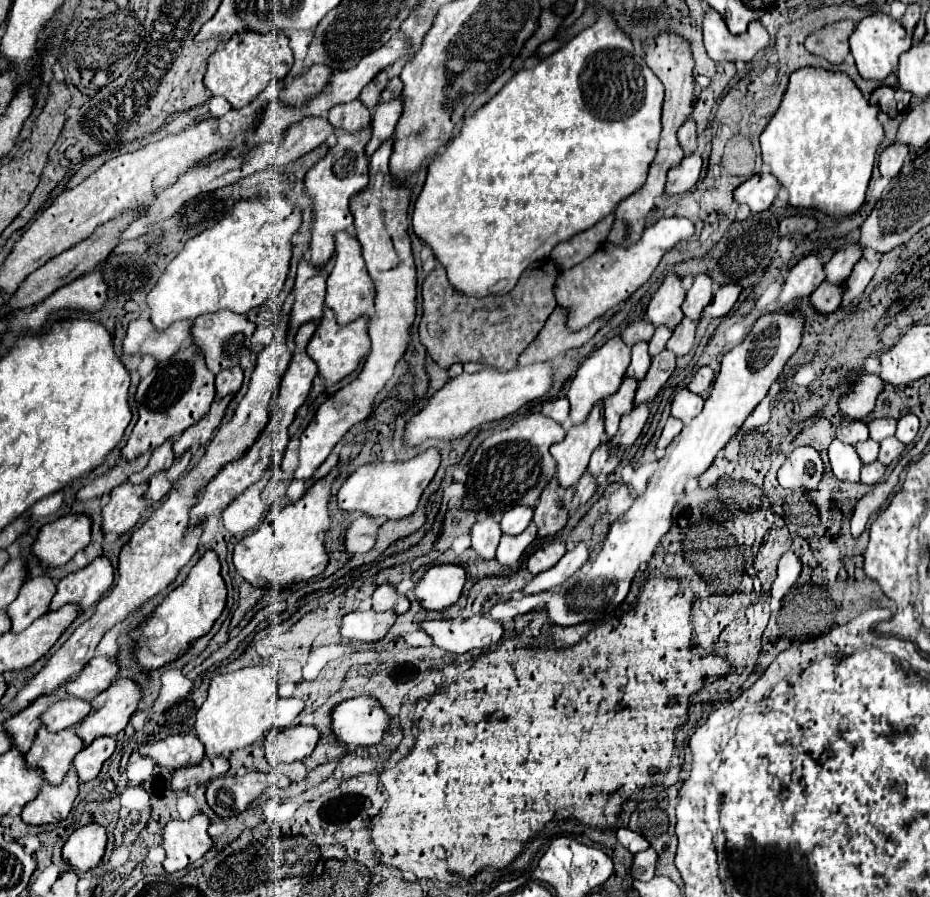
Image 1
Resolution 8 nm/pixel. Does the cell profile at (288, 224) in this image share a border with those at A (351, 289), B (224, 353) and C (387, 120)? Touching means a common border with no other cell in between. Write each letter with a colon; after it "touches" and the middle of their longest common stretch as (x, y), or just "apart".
A: apart
B: touches (219, 310)
C: apart

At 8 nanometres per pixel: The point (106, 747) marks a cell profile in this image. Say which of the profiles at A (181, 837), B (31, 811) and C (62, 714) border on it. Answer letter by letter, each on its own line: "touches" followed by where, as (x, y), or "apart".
A: apart
B: touches (76, 774)
C: apart

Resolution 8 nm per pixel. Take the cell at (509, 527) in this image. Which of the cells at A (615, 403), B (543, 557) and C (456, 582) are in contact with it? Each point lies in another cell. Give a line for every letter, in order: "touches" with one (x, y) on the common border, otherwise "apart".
A: apart
B: apart
C: apart

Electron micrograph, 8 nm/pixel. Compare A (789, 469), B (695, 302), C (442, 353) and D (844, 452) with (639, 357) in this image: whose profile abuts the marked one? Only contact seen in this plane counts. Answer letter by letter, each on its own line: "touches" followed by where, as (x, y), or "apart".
A: apart
B: apart
C: apart
D: apart

